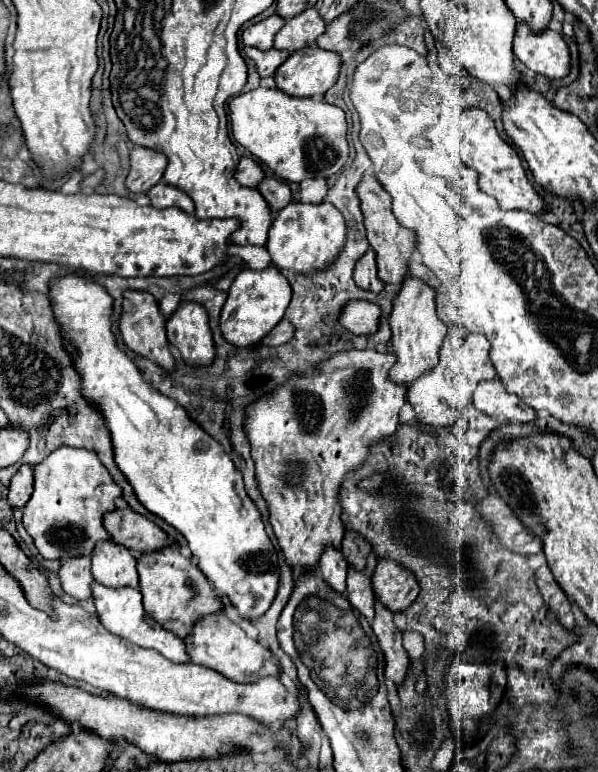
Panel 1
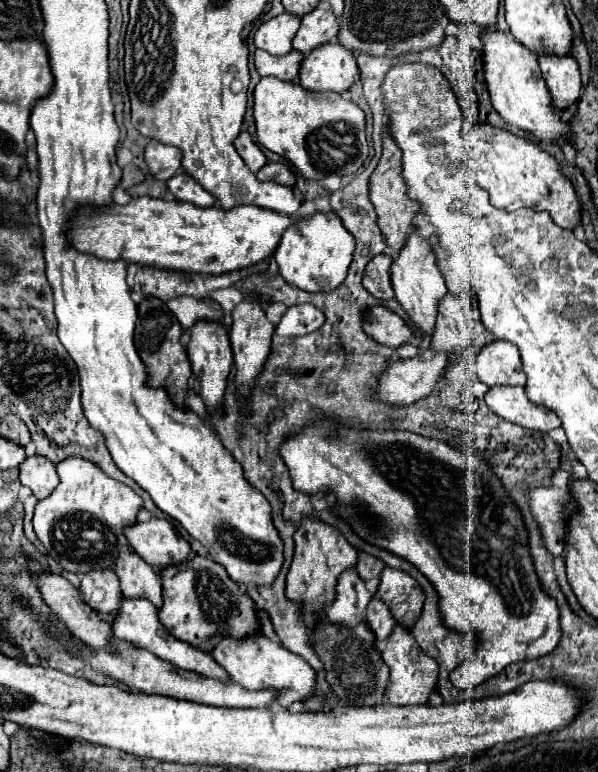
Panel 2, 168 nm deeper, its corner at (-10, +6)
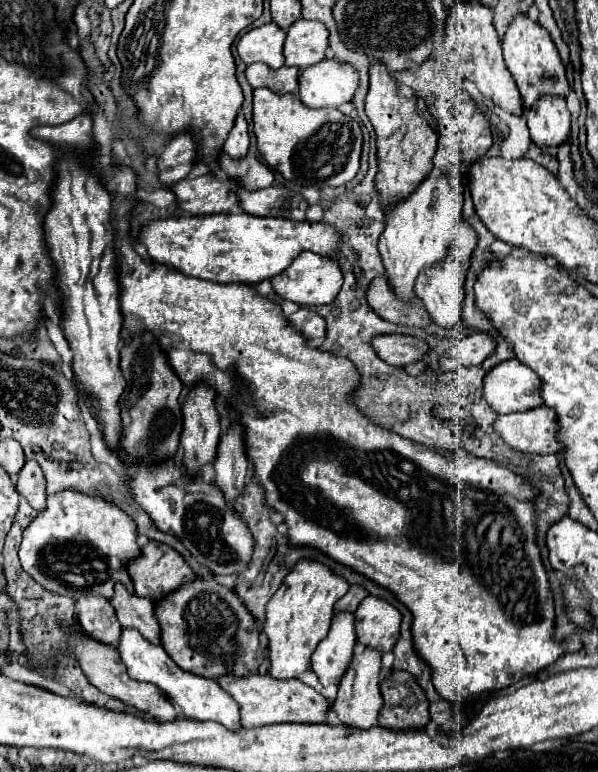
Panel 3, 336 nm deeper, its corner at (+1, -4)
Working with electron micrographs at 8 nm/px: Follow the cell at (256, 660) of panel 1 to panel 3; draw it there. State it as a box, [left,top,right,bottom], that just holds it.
[218,674,328,728]

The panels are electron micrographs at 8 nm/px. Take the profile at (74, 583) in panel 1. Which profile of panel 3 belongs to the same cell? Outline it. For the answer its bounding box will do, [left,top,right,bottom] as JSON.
[76,596,122,648]

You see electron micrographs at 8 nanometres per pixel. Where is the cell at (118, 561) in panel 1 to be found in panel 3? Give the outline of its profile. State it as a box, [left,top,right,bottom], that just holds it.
[112,584,160,644]

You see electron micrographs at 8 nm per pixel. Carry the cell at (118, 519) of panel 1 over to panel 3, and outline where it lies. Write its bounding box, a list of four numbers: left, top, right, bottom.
[128,542,196,602]

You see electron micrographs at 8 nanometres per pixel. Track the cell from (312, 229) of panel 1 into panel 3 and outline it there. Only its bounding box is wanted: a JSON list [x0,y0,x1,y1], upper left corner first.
[270,254,342,306]

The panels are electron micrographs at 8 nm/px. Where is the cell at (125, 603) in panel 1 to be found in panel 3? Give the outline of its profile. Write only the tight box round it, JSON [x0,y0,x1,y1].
[120,630,240,730]

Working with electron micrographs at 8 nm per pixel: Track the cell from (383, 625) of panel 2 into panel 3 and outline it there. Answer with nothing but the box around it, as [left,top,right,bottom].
[332,646,384,730]

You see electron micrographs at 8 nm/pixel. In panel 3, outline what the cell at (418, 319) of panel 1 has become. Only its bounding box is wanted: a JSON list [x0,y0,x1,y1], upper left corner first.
[378,174,464,298]

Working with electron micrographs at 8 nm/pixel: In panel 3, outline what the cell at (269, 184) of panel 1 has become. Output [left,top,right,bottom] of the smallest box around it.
[218,150,274,190]

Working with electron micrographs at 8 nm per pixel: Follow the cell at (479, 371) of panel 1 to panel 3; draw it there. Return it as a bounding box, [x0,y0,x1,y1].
[484,360,544,414]

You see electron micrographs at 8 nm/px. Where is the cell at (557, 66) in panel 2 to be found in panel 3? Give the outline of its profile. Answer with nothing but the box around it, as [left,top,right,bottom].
[526,98,570,148]

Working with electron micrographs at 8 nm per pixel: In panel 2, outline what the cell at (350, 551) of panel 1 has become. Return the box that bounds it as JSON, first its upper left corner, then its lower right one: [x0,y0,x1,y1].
[355,550,385,580]

